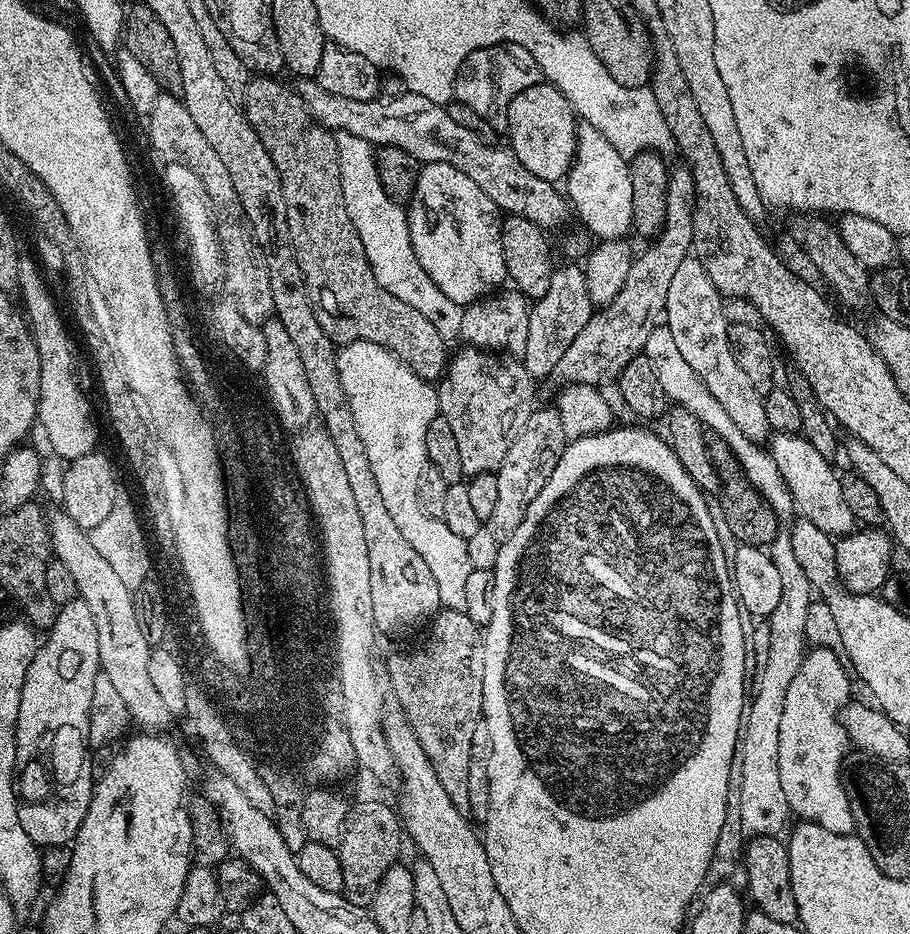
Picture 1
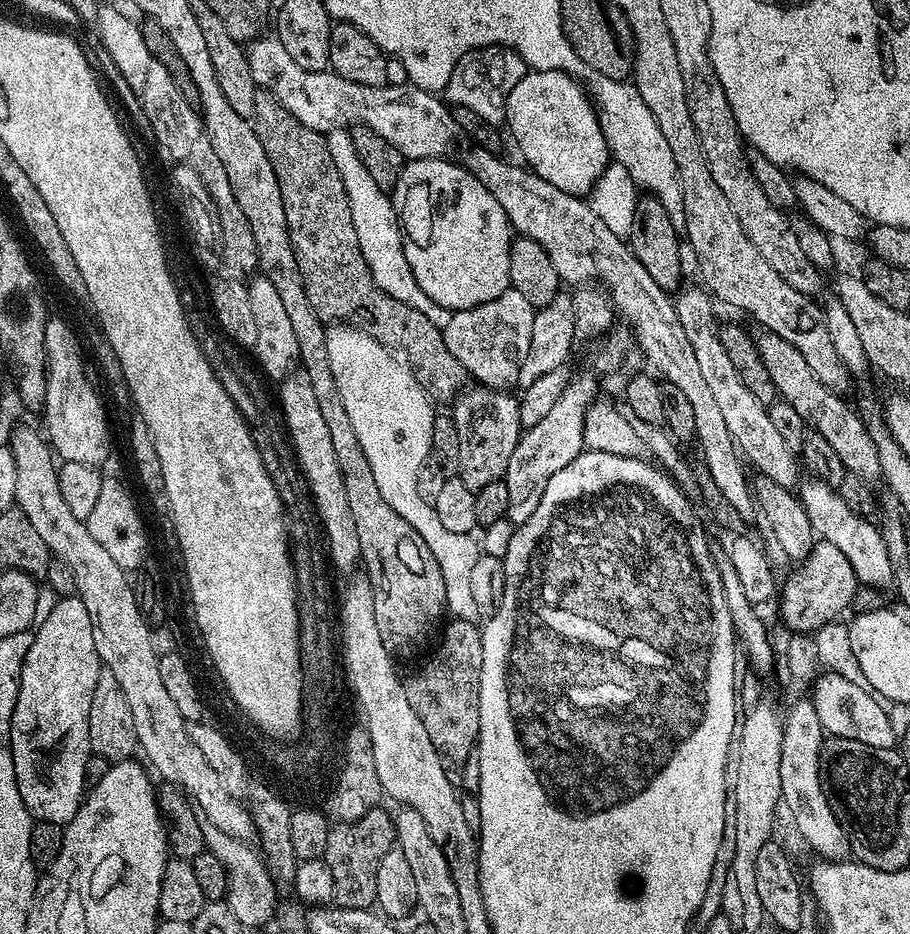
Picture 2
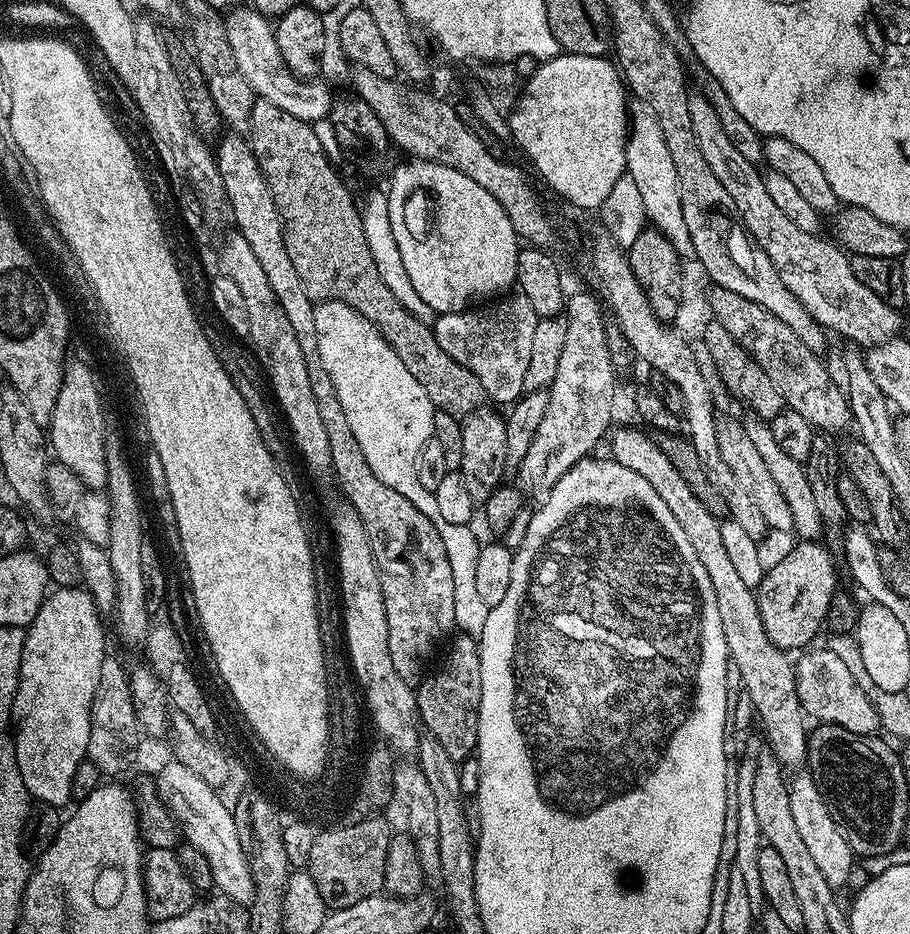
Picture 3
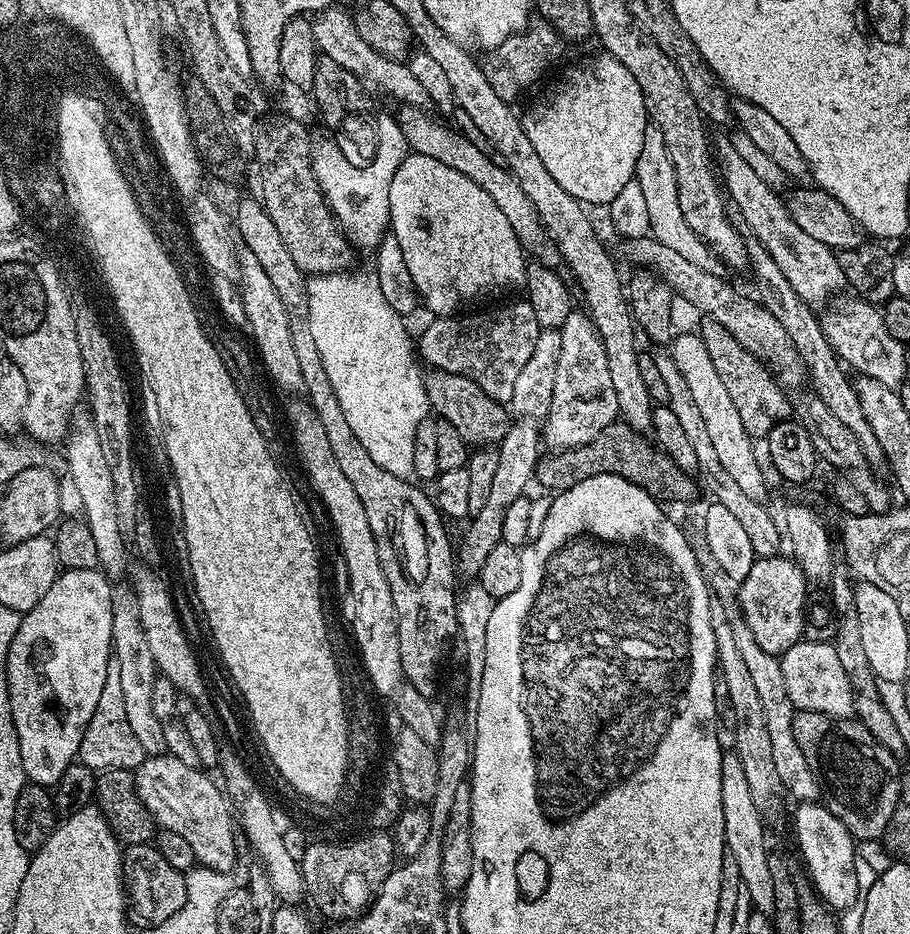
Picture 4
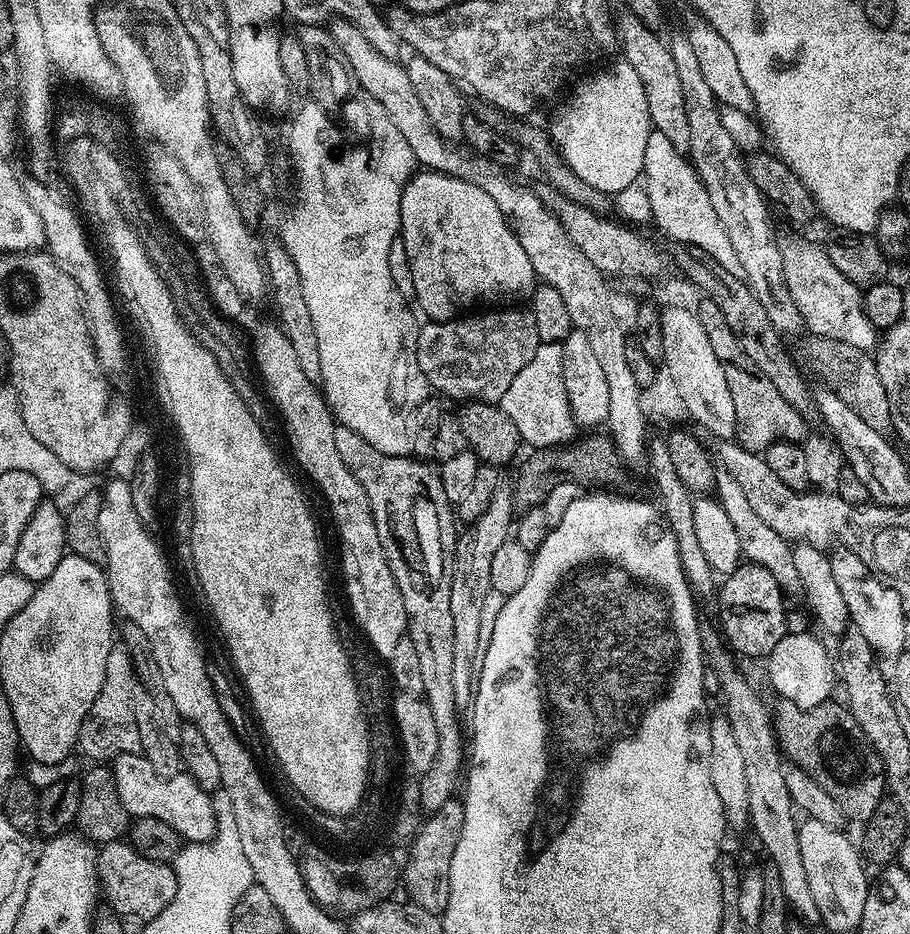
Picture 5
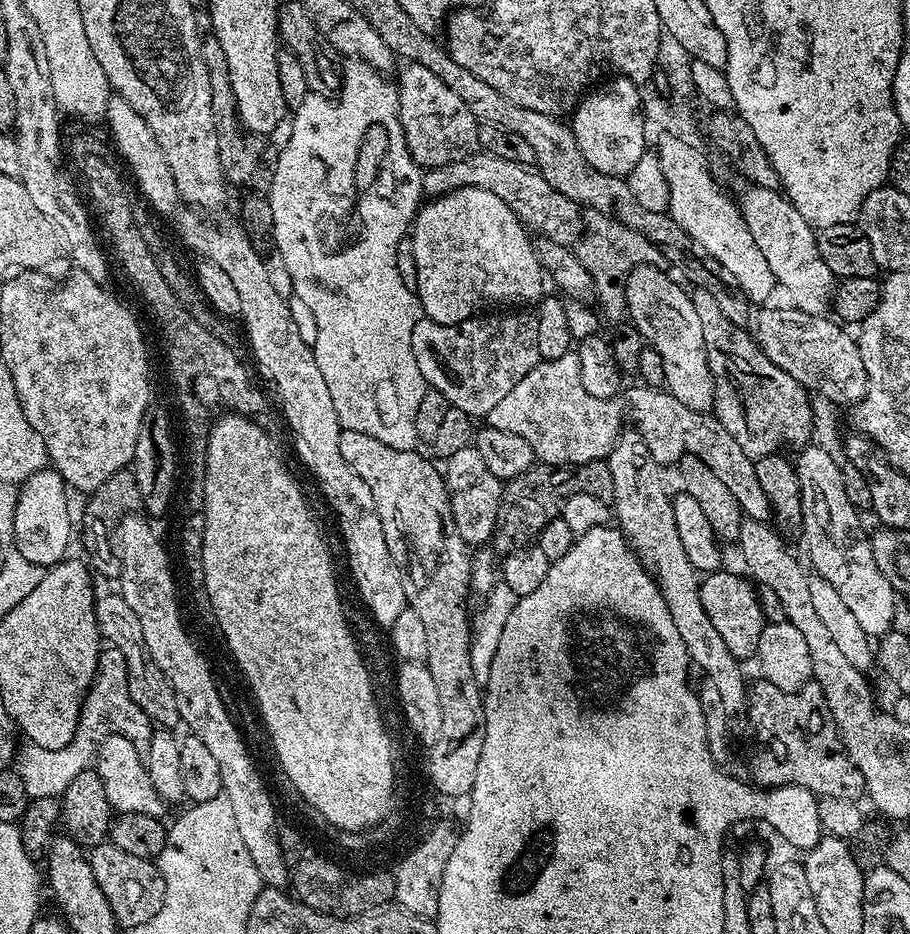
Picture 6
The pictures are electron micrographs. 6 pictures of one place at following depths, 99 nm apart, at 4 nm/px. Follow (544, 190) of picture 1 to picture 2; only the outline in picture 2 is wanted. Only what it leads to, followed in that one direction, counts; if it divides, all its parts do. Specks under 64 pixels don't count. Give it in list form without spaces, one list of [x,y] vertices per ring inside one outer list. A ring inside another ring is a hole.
[[[275,34],[262,36],[253,39],[246,48],[250,74],[254,76],[257,89],[269,92],[282,106],[286,106],[286,110],[290,110],[290,114],[294,114],[294,118],[298,118],[298,122],[302,122],[302,126],[310,126],[310,130],[327,134],[336,128],[351,129],[353,124],[365,124],[376,134],[382,134],[382,138],[386,138],[386,142],[390,142],[394,150],[403,154],[405,161],[434,160],[449,155],[448,151],[456,140],[458,129],[449,105],[439,95],[424,92],[415,86],[407,86],[408,88],[365,86],[358,82],[350,82],[331,70],[307,72],[302,70],[302,66],[298,66],[298,62],[294,62],[294,58],[290,58],[290,54],[286,54],[282,42]]]

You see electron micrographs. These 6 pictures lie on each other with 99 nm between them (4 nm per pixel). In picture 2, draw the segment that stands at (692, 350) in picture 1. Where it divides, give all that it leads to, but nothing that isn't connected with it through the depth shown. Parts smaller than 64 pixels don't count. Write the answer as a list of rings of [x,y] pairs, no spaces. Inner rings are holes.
[[[703,287],[686,288],[674,300],[678,322],[682,322],[682,330],[686,330],[686,338],[690,341],[694,355],[698,357],[698,366],[714,394],[733,442],[742,453],[743,459],[749,465],[752,463],[760,476],[770,477],[783,488],[795,489],[802,480],[802,468],[798,463],[797,453],[786,446],[780,431],[774,427],[768,413],[769,405],[758,402],[758,398],[750,394],[746,382],[738,378],[738,370],[734,370],[734,362],[730,362],[730,354],[726,354],[720,341],[720,328],[716,324],[716,312],[712,309],[713,297]]]

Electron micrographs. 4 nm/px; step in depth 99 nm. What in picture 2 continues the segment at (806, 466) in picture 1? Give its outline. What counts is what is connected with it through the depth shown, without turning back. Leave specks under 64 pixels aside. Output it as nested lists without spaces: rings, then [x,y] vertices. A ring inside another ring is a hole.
[[[805,479],[799,485],[798,495],[810,518],[813,533],[819,539],[838,546],[838,550],[842,550],[842,554],[846,554],[850,566],[854,566],[857,581],[861,585],[868,585],[871,588],[887,589],[892,584],[890,554],[886,554],[886,542],[882,538],[879,527],[872,520],[854,514],[854,510],[850,510],[850,506],[846,506],[846,502],[842,502],[839,491],[835,487],[829,486],[823,479]]]

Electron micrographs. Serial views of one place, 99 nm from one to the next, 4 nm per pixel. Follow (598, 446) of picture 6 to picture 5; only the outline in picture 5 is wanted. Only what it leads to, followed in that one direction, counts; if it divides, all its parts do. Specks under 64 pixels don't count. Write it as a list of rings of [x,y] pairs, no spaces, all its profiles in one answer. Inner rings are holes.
[[[541,342],[534,350],[534,358],[522,366],[522,371],[510,382],[510,390],[502,394],[499,406],[518,426],[518,434],[525,445],[537,448],[558,448],[567,446],[577,439],[578,425],[572,417],[570,402],[566,398],[566,386],[562,378],[563,343],[546,344]]]

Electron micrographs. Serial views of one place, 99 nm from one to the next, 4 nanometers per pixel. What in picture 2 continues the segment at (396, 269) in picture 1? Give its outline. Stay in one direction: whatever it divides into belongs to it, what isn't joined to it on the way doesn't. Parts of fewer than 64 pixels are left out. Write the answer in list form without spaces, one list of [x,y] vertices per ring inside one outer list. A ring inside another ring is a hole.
[[[336,128],[327,133],[330,158],[334,158],[334,166],[338,166],[338,174],[342,178],[342,186],[346,186],[346,198],[350,202],[350,218],[354,218],[354,230],[358,233],[358,246],[362,246],[362,258],[366,258],[366,266],[370,266],[370,274],[376,268],[410,268],[404,253],[404,233],[400,227],[400,219],[396,217],[396,208],[392,204],[391,195],[379,188],[370,178],[366,166],[354,151],[352,133],[347,128]]]

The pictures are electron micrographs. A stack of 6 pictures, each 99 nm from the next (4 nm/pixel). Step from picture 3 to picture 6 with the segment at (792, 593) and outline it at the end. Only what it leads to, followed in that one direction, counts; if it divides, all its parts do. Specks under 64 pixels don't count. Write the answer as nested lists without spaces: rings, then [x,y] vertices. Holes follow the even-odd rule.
[[[725,570],[710,572],[700,581],[700,597],[706,618],[710,618],[711,625],[718,630],[722,642],[726,642],[730,654],[734,654],[734,658],[741,662],[751,661],[766,623],[753,581]]]

